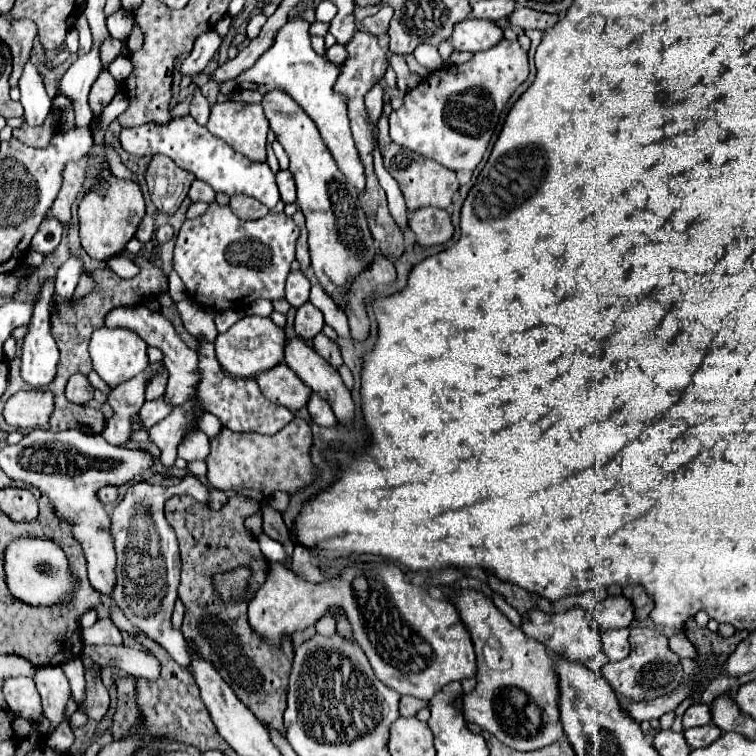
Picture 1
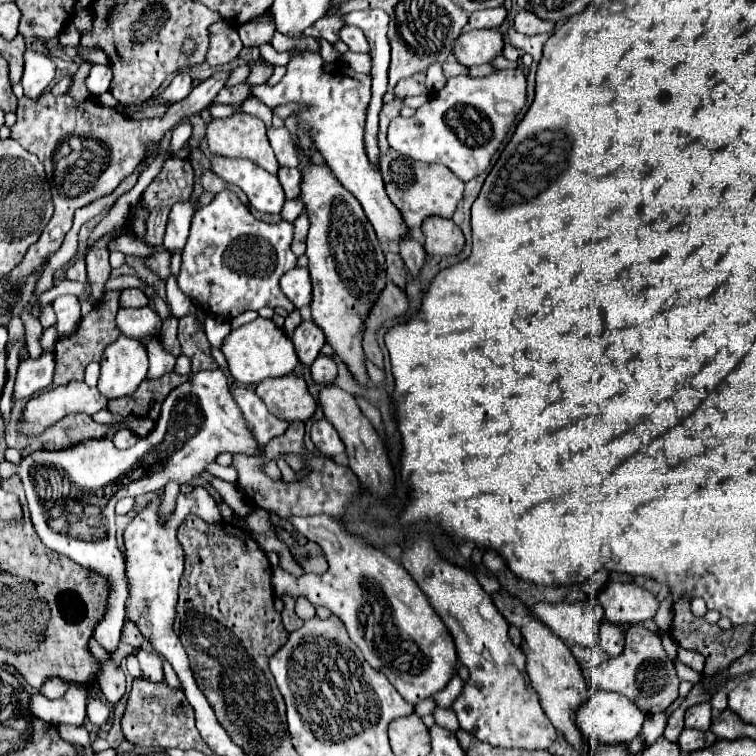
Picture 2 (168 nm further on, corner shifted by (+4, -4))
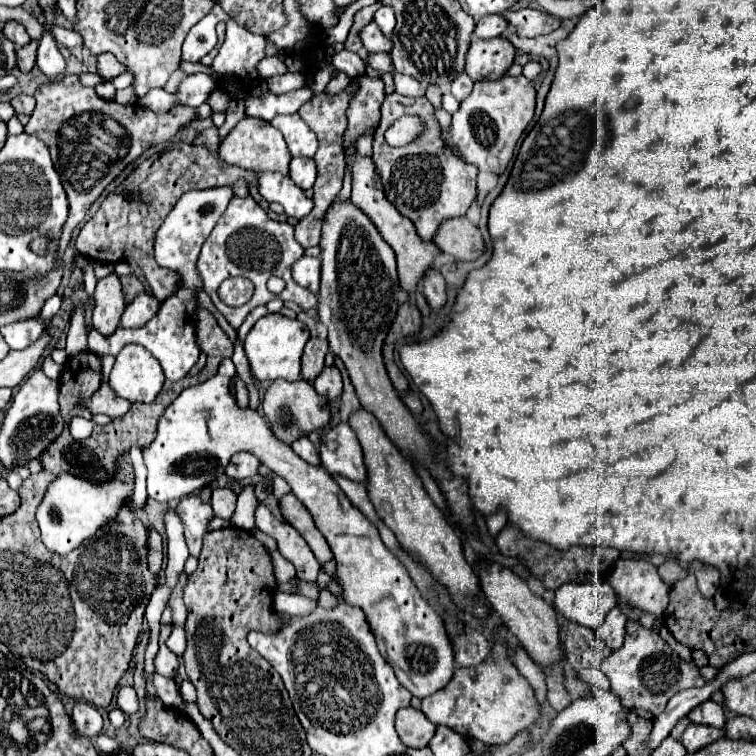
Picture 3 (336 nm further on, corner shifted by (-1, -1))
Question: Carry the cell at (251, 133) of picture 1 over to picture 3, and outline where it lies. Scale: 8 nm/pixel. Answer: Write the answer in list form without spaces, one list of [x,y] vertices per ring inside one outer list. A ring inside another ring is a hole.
[[[253,116],[241,118],[239,124],[225,138],[221,138],[217,146],[217,154],[225,164],[233,164],[233,166],[253,170],[253,172],[271,170],[271,172],[287,174],[289,160],[291,160],[283,134],[279,134],[279,130],[275,130],[269,122],[263,122],[261,118],[253,118]]]

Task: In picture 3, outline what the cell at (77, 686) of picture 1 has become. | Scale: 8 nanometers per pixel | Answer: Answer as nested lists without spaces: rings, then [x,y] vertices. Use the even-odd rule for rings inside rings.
[[[77,702],[75,704],[73,722],[75,722],[75,728],[83,730],[83,732],[79,732],[83,736],[97,736],[101,732],[101,726],[103,726],[103,718],[101,718],[99,710],[95,706],[87,704],[87,702]]]

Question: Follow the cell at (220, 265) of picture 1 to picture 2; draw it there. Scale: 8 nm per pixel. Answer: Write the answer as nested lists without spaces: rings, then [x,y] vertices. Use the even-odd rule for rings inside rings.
[[[220,191],[216,195],[216,199],[198,209],[198,213],[194,215],[192,221],[192,229],[190,229],[190,239],[182,251],[182,269],[178,275],[178,287],[182,289],[182,293],[186,293],[190,299],[194,299],[206,313],[218,315],[218,317],[226,317],[226,319],[234,319],[240,313],[248,311],[248,309],[262,309],[262,307],[284,307],[288,313],[292,313],[296,307],[292,305],[290,299],[286,299],[286,295],[282,293],[278,281],[280,277],[296,267],[296,255],[290,249],[292,245],[292,225],[286,221],[280,223],[264,223],[258,221],[248,207],[244,207],[244,203],[238,199],[238,195],[234,191]]]

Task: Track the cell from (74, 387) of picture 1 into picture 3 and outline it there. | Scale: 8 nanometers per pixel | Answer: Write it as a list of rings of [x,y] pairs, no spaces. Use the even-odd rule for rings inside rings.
[[[103,382],[91,398],[79,400],[79,406],[87,408],[91,414],[107,414],[111,418],[117,418],[117,416],[123,416],[129,410],[131,402],[115,396],[115,392],[109,388],[109,384]]]

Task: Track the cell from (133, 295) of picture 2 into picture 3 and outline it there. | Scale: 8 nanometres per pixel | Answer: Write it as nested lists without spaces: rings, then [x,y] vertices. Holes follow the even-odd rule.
[[[113,272],[97,282],[95,288],[95,308],[91,312],[93,326],[101,334],[113,334],[120,325],[120,318],[127,302],[123,300],[119,276]]]

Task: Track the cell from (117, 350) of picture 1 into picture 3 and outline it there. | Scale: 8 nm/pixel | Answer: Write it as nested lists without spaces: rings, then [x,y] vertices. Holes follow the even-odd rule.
[[[127,344],[117,354],[109,386],[129,402],[153,402],[163,380],[163,370],[149,350],[139,344]]]

